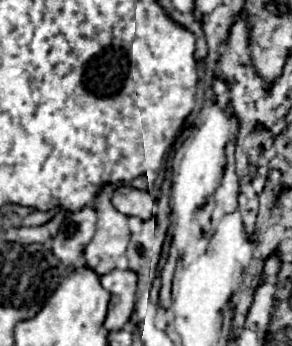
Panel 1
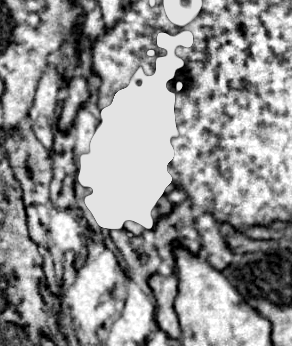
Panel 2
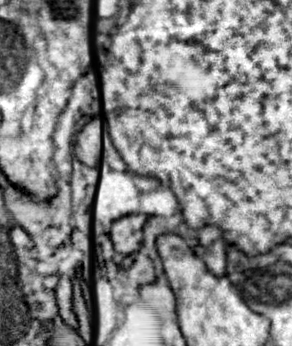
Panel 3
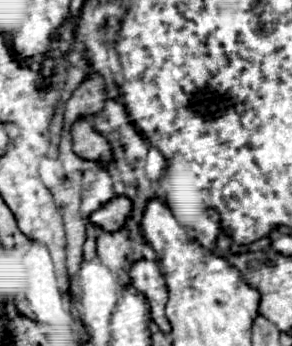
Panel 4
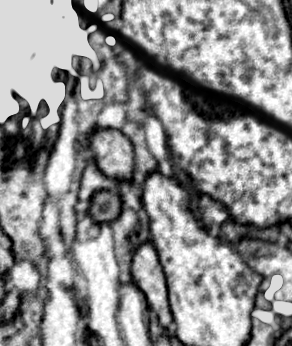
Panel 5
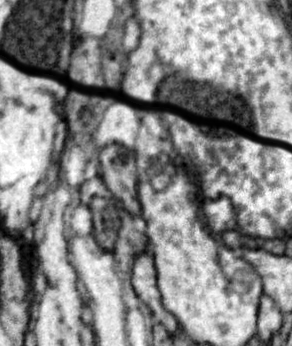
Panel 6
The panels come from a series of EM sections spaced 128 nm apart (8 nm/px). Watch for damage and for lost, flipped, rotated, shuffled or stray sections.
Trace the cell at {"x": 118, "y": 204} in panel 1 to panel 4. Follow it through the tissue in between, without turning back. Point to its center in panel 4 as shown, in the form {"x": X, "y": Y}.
{"x": 111, "y": 218}

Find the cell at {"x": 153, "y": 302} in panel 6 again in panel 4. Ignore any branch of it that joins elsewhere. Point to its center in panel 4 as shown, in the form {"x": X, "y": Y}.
{"x": 146, "y": 277}

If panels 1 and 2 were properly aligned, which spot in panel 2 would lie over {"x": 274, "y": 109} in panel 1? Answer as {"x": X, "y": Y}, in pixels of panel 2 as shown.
{"x": 16, "y": 98}

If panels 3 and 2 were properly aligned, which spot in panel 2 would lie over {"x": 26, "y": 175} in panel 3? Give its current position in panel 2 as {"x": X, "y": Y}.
{"x": 6, "y": 153}

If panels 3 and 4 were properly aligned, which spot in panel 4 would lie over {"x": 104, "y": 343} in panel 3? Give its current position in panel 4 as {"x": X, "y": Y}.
{"x": 103, "y": 325}

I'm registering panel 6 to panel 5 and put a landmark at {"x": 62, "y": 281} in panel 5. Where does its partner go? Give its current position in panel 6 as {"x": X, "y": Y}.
{"x": 70, "y": 295}

